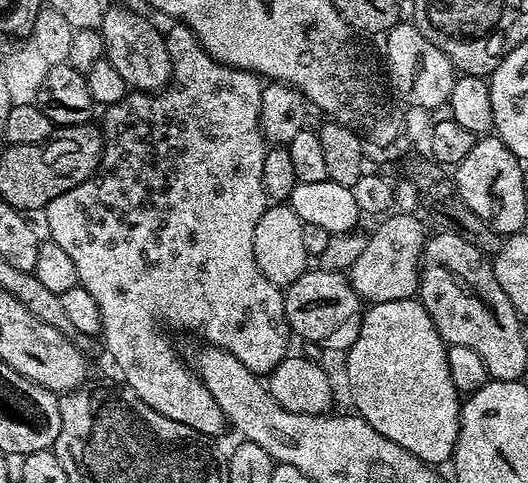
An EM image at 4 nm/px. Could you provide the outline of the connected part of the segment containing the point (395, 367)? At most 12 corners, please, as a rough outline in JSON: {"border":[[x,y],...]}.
{"border":[[415,298],[374,303],[347,348],[352,404],[447,464],[461,392]]}

